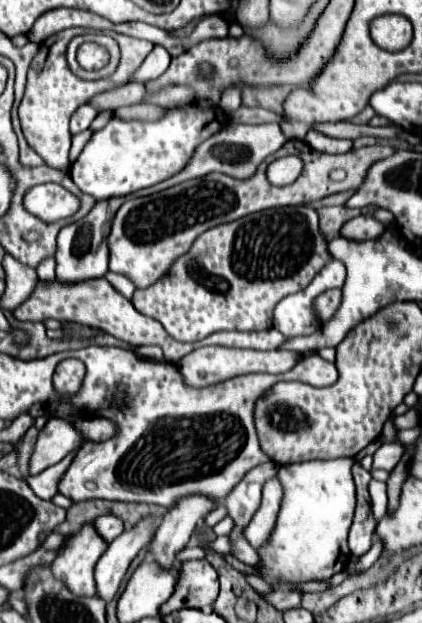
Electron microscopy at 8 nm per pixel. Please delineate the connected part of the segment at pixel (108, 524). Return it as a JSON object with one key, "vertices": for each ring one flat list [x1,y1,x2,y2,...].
{"vertices":[[102,515,102,517,98,517,98,519,94,521,94,527,96,527,98,535,100,535,106,543,110,543,112,539,116,539,116,537,124,531,122,521,120,521,118,517,114,517,114,515]]}

